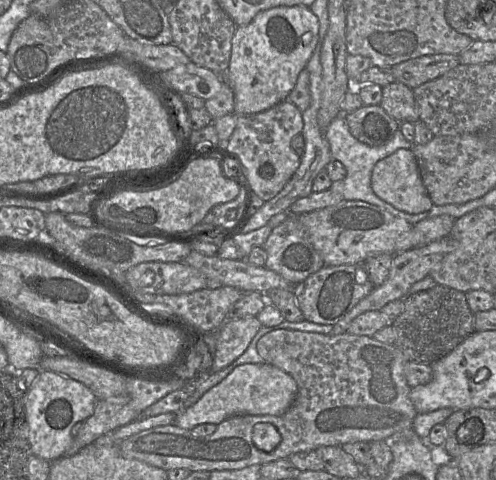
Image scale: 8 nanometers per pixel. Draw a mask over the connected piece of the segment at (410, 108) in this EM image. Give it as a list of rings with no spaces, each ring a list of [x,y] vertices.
[[[398,81],[382,88],[380,106],[398,122],[415,123],[419,120],[419,107],[413,89]]]

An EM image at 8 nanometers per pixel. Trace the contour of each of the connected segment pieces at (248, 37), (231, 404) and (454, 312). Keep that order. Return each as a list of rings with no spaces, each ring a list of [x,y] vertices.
[[[304,5],[277,6],[257,13],[247,25],[238,26],[232,38],[227,84],[234,93],[234,114],[248,115],[268,110],[294,89],[319,38],[319,20]]]
[[[246,363],[235,367],[221,382],[205,392],[185,412],[175,413],[174,423],[192,430],[202,423],[220,424],[234,415],[282,415],[297,396],[297,383],[286,372],[268,363]]]
[[[437,284],[427,290],[408,294],[403,312],[393,321],[397,331],[396,346],[407,362],[432,364],[454,350],[474,332],[473,315],[465,293]]]

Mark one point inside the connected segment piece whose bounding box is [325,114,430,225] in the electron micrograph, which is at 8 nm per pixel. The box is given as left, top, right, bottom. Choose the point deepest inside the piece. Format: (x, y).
(359, 159)

